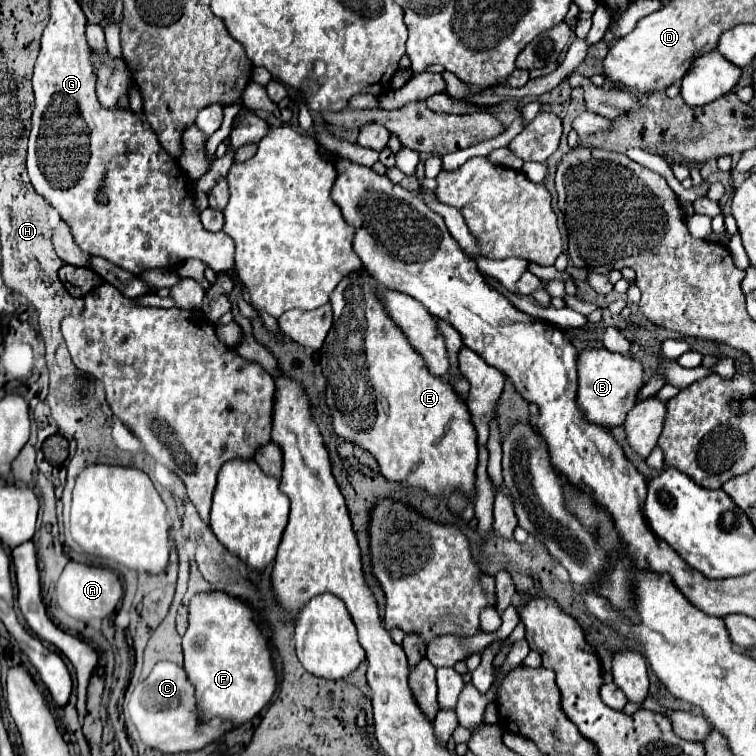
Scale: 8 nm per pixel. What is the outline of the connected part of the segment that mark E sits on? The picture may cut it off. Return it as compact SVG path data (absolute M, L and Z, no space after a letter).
M356 270L356 272L350 272L348 276L344 276L344 280L334 288L332 296L330 296L330 304L332 304L332 312L334 312L334 324L324 340L324 346L320 350L320 366L322 366L322 374L326 376L328 380L328 388L326 388L326 402L328 402L328 408L332 412L332 420L334 420L334 432L354 444L358 444L360 448L368 450L380 464L380 472L384 474L384 478L392 480L392 482L404 482L412 488L422 488L424 492L432 494L432 496L438 496L442 492L462 492L466 496L474 496L474 474L476 474L476 464L478 464L478 448L476 448L476 430L470 422L470 412L466 408L466 404L456 396L456 392L452 390L450 382L434 376L428 372L426 368L426 362L424 358L412 348L412 344L406 340L404 332L394 324L394 320L388 316L386 312L386 306L384 302L378 298L376 294L376 286L374 286L374 280L370 278L368 272L362 270Z

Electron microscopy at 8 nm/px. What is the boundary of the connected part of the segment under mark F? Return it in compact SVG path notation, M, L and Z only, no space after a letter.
M212 590L194 594L188 604L188 630L182 636L182 650L184 650L184 670L188 672L190 682L196 688L198 710L202 712L204 720L214 716L230 718L236 726L252 720L274 696L278 680L272 666L272 652L268 648L266 638L262 636L258 624L254 622L254 612L250 606L234 596L224 592Z

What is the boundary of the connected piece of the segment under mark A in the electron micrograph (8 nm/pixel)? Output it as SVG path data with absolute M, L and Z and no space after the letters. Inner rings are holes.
M68 562L62 576L58 578L56 594L58 594L58 606L66 614L70 614L72 618L78 618L78 620L96 620L98 618L98 620L102 620L114 612L124 590L122 590L122 582L118 580L118 576L112 570L94 568L94 566L86 566L80 562Z

